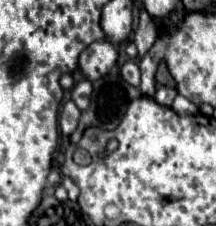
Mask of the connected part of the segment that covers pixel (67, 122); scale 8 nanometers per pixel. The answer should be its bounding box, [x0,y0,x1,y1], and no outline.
[60,100,80,134]

